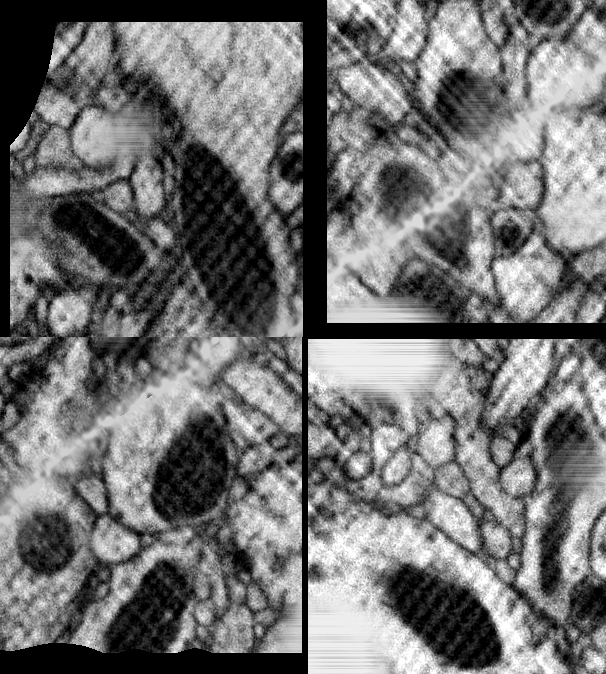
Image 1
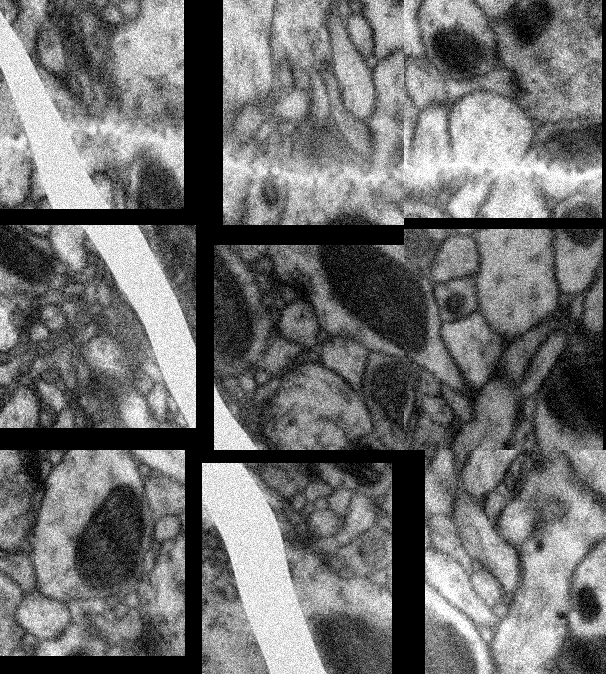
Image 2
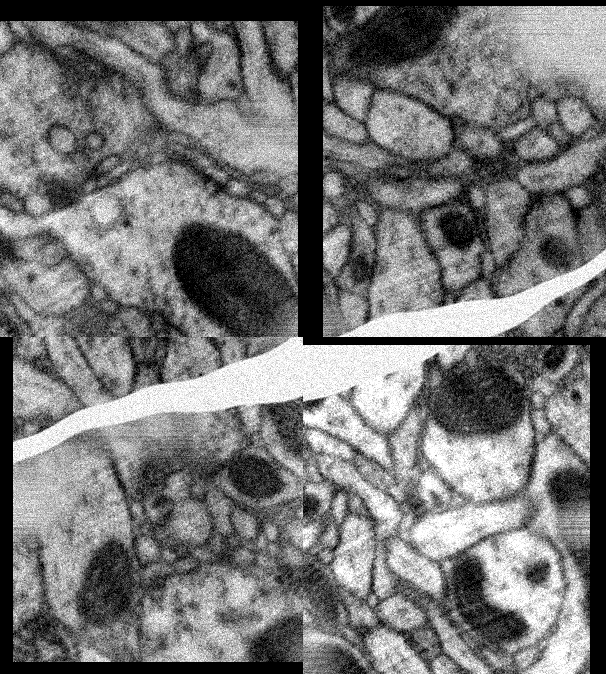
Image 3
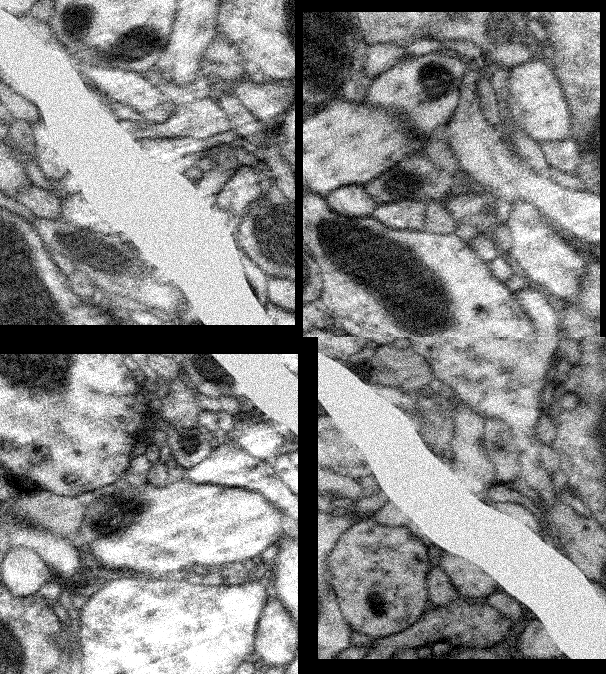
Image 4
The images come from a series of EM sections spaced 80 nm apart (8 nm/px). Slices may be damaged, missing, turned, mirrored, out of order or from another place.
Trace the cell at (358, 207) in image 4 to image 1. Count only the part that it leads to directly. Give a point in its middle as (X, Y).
(526, 281)

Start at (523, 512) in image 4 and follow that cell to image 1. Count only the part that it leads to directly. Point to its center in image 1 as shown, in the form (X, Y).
(92, 140)

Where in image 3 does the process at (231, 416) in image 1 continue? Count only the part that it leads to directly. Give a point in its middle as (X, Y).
(189, 523)

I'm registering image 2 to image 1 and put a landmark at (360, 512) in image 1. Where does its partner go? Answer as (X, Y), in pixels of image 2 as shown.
(313, 576)

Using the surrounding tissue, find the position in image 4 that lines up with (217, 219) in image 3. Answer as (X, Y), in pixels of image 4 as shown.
(470, 296)

